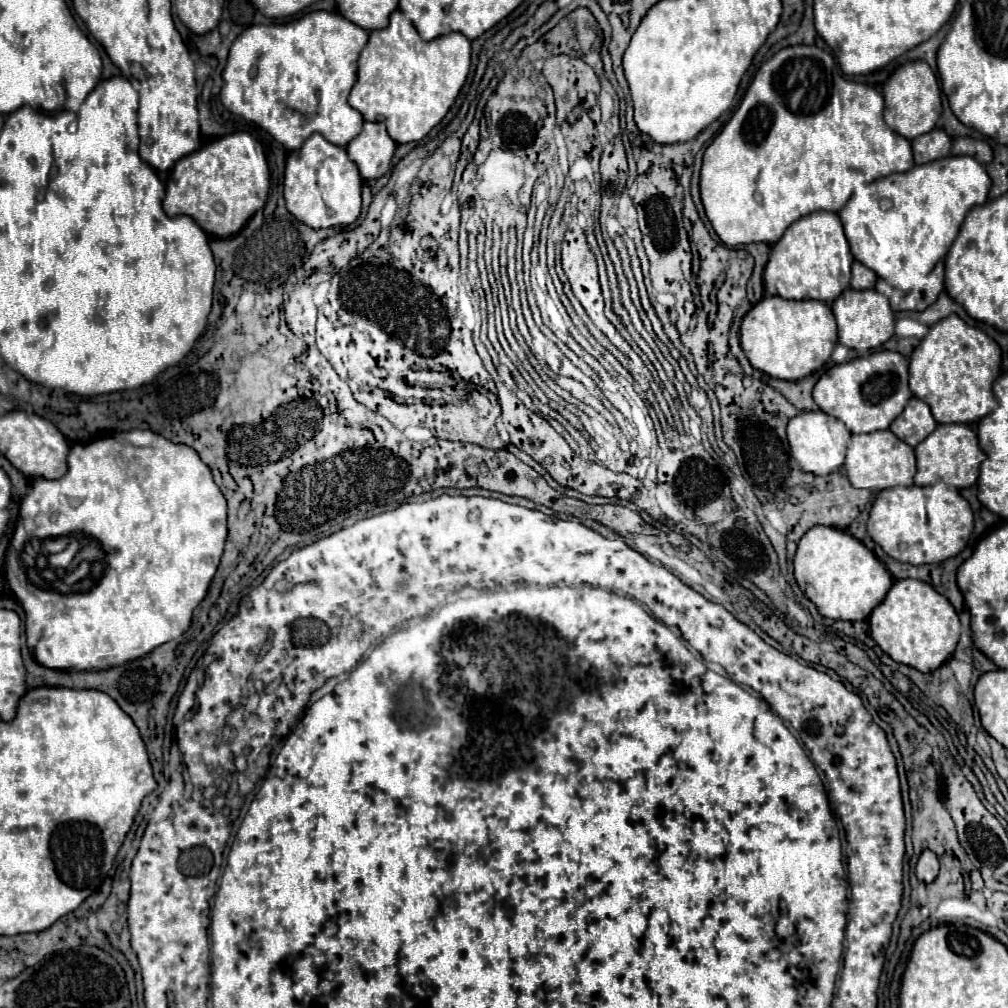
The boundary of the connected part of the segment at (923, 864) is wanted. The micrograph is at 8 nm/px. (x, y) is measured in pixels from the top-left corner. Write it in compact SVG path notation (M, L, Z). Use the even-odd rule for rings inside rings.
M930 849L922 851L922 855L916 863L916 875L924 883L930 883L930 881L936 879L936 875L938 875L938 857Z

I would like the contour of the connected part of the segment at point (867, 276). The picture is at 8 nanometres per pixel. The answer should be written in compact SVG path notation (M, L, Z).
M854 261L850 287L852 287L852 289L872 289L874 283L876 283L876 273L874 273L872 269L868 269L866 265Z

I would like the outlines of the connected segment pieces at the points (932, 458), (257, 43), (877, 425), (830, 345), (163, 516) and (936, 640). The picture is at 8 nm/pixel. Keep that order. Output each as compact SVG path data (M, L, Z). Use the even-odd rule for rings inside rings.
M964 423L938 425L924 441L920 441L916 445L918 473L916 473L912 485L934 485L938 481L942 481L942 483L954 485L958 489L970 487L978 481L978 469L984 459L986 459L986 453L982 453L982 449L978 445L978 437L968 425L964 425Z
M314 11L302 19L280 25L251 25L232 43L220 99L224 107L246 121L266 129L286 149L298 149L312 133L324 135L330 143L346 147L362 131L362 113L348 103L348 93L356 81L358 53L368 41L368 31L338 13Z
M876 351L868 357L858 357L850 363L834 365L820 375L814 385L816 405L838 417L852 433L872 433L888 429L894 417L902 413L904 405L912 397L908 389L908 361L896 351Z
M766 295L740 325L740 345L752 367L784 381L796 381L824 367L838 341L834 315L830 305L818 299L790 301L776 295Z
M132 429L126 433L116 433L104 439L96 439L92 443L75 443L70 449L68 455L68 473L60 479L44 479L44 477L36 477L32 481L30 491L26 493L26 497L20 502L20 523L14 531L8 555L6 555L6 581L10 585L10 589L14 591L14 595L18 597L18 601L22 603L24 611L26 611L26 639L28 639L28 649L32 651L32 655L36 657L36 661L44 667L50 669L62 669L62 671L98 671L98 669L110 669L114 665L122 665L126 661L134 661L138 657L144 657L146 653L150 653L152 649L180 637L192 621L192 613L194 609L200 605L200 601L204 599L208 585L216 573L216 567L219 566L226 542L226 499L222 495L222 491L218 489L218 485L214 483L214 477L210 473L210 469L202 463L202 459L198 457L198 453L194 453L192 447L188 445L180 445L180 443L172 443L168 439L164 439L162 435L154 433L154 431L142 431L142 429ZM74 531L84 531L90 537L100 541L100 547L104 551L104 559L106 559L106 567L102 571L102 577L98 583L92 583L90 589L86 591L56 591L56 589L40 589L36 585L30 583L26 571L20 571L18 567L18 551L24 545L24 541L30 539L48 539L48 537L62 537Z
M898 579L884 601L868 617L872 639L898 663L910 665L922 673L936 671L944 665L958 643L960 619L952 603L930 583L918 579Z

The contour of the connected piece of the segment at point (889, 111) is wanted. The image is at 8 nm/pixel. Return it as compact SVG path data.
M908 61L892 73L884 85L884 121L890 129L906 139L914 139L922 133L928 133L936 127L936 121L942 111L940 87L934 71L926 61Z

